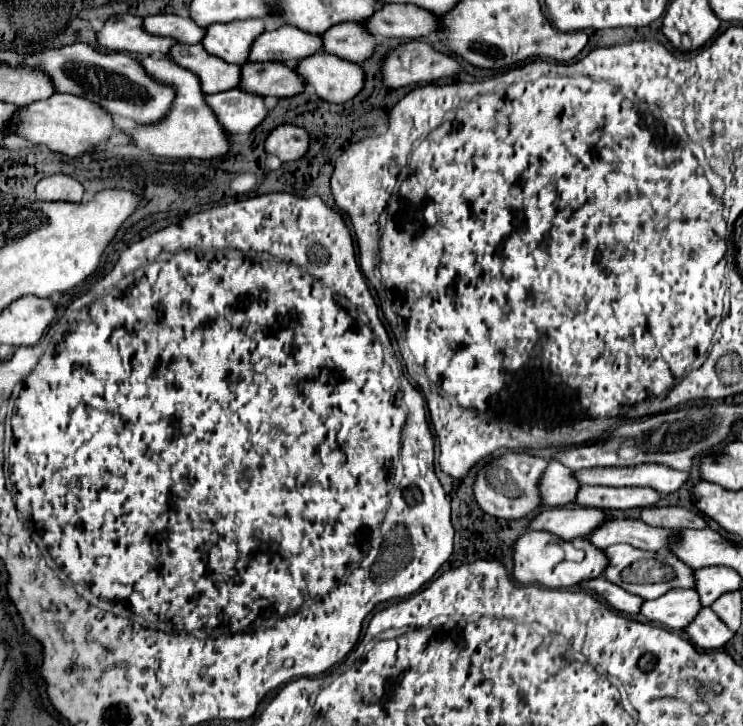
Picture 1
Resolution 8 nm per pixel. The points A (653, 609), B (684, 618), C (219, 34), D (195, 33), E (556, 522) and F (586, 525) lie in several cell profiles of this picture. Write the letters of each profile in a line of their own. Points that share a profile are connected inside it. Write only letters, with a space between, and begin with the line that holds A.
A B
C
D
E F

